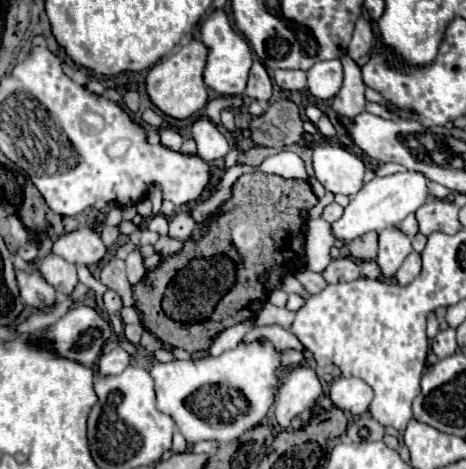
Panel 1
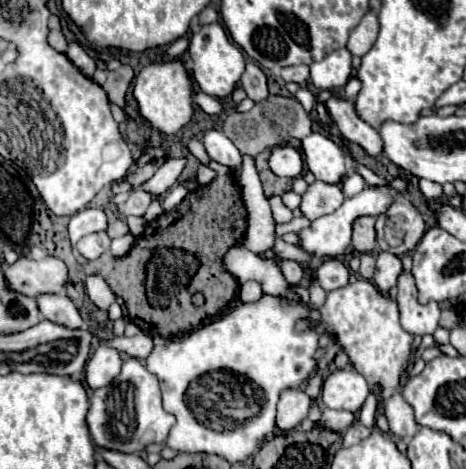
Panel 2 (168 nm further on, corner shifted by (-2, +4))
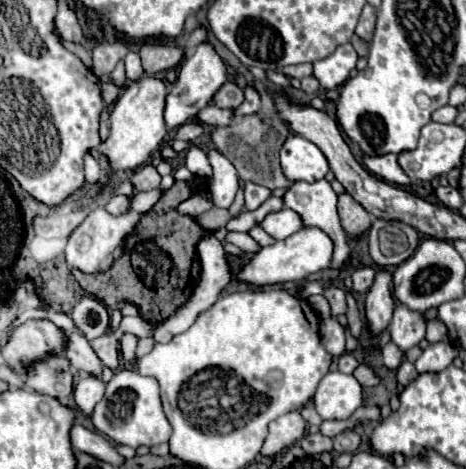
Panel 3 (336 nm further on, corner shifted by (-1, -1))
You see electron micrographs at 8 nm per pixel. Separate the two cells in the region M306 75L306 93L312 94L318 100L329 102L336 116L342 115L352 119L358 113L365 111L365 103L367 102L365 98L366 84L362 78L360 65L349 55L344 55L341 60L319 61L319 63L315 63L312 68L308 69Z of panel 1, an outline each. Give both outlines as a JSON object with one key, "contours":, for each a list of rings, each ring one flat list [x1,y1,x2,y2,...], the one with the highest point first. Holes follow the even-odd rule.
{"contours":[[[349,55,341,57,343,66,343,82,340,90,329,101,331,109,335,112,336,116,344,116,352,119,358,113,365,111,365,98,366,84,362,78,362,71,360,65,356,60,352,59]],[[332,59,319,61,308,69,306,93,318,100,333,100,343,82,343,66,341,60]]]}

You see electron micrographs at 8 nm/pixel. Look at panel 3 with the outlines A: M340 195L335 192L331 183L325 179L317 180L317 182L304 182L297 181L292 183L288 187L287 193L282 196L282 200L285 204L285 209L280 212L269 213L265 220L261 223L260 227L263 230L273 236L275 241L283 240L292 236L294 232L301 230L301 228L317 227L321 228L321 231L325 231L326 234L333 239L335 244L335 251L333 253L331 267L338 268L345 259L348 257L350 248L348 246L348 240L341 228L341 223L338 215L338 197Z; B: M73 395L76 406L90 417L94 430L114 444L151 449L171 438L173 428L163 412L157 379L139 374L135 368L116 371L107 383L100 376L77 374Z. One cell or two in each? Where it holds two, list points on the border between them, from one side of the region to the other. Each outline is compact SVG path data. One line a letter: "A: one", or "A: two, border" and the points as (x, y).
A: two, border (286, 207), (289, 207), (297, 214), (303, 227)
B: two, border (106, 383), (102, 397), (93, 407), (89, 416)

